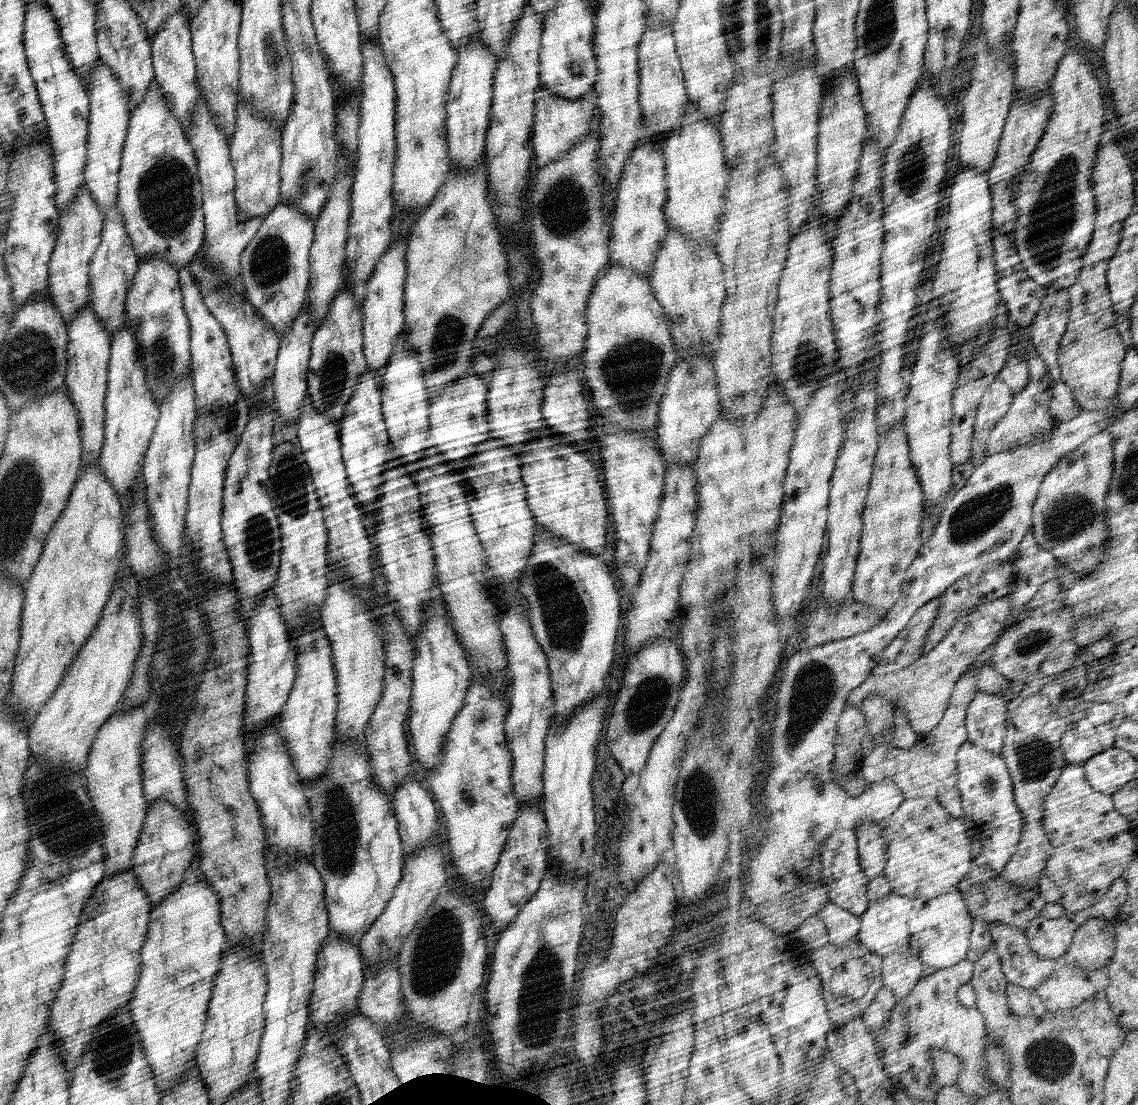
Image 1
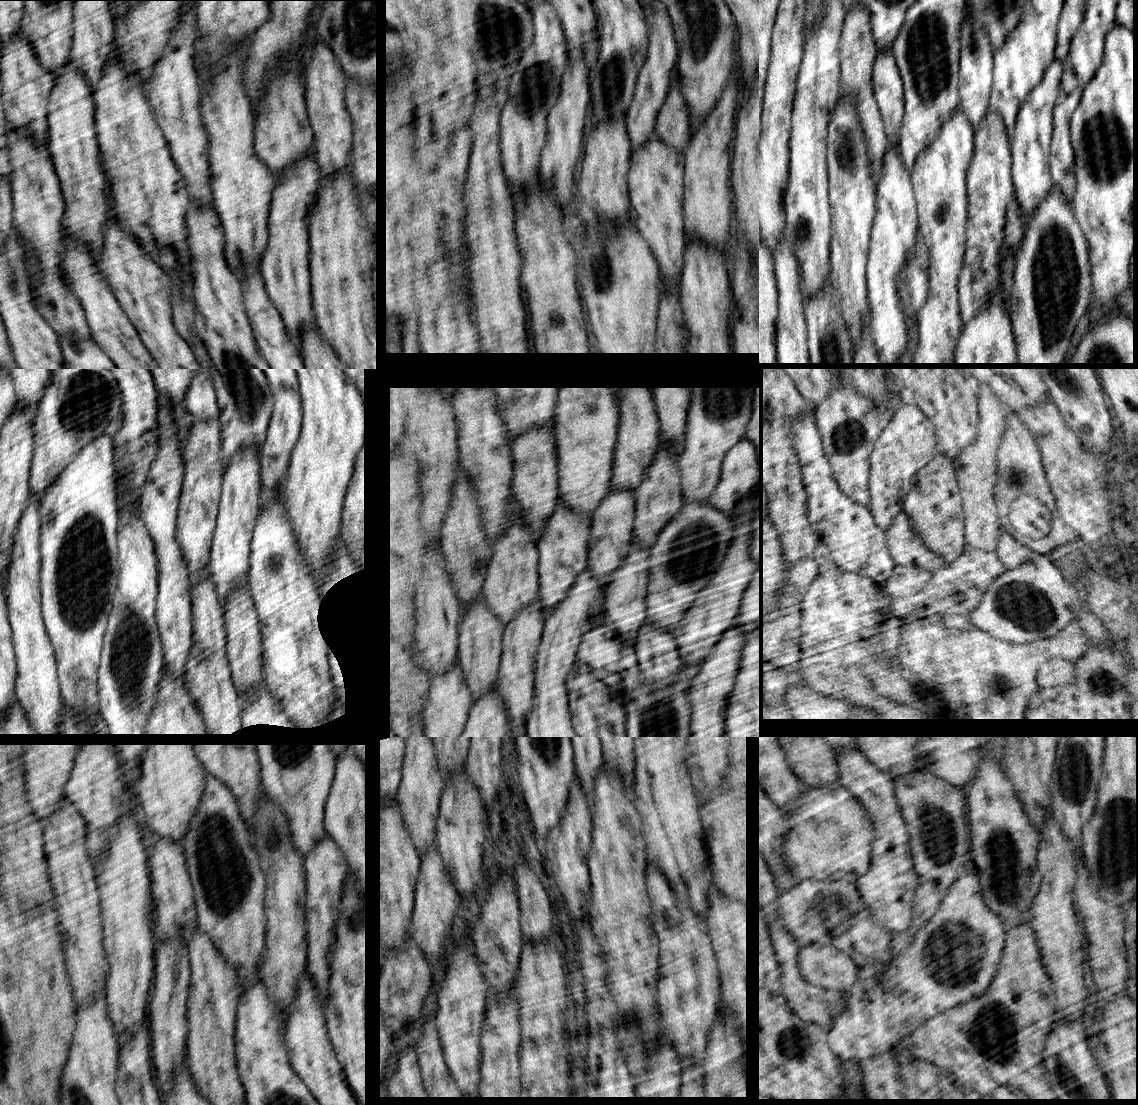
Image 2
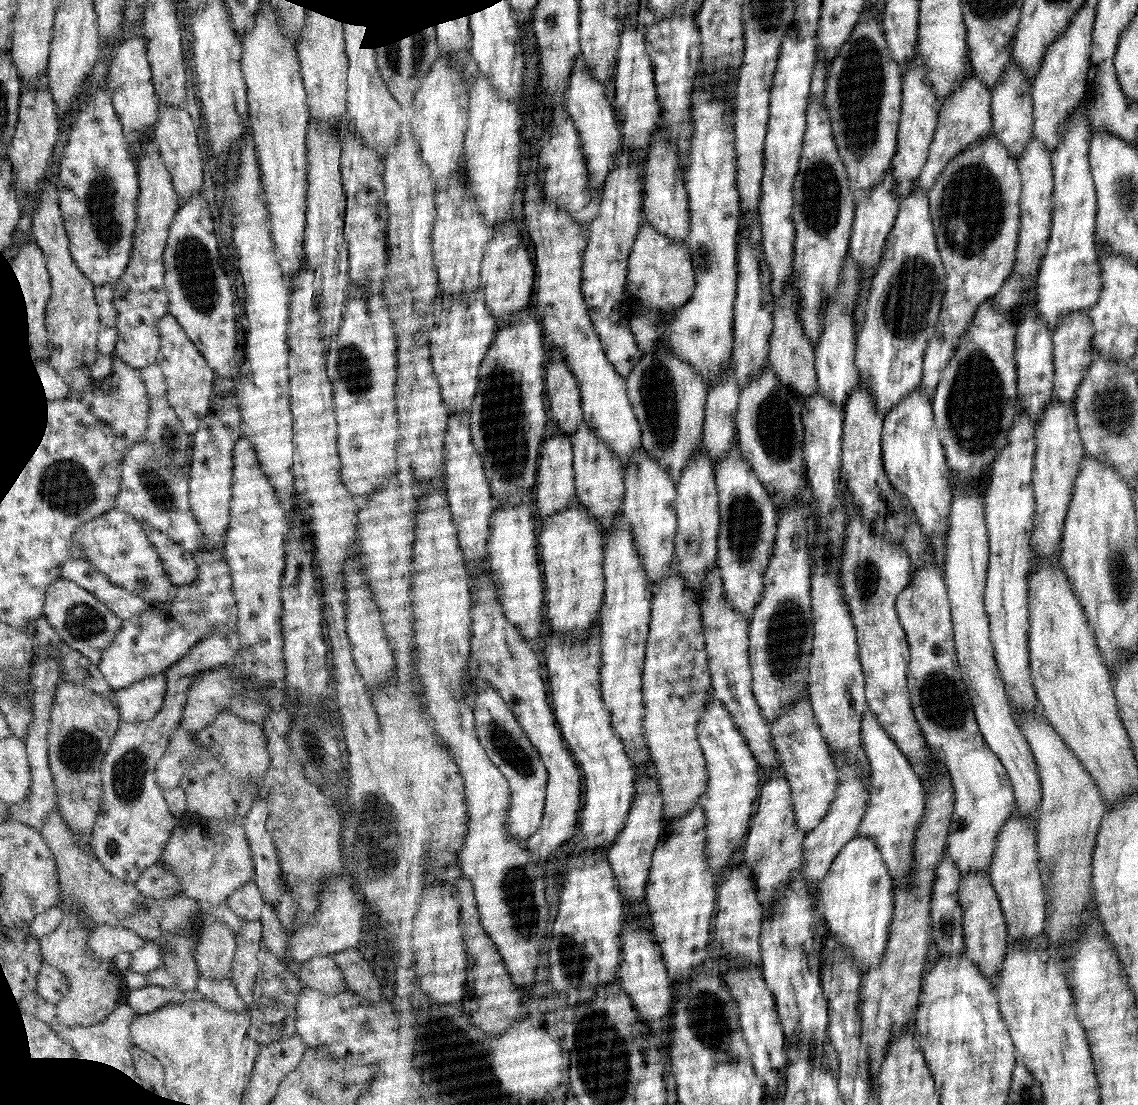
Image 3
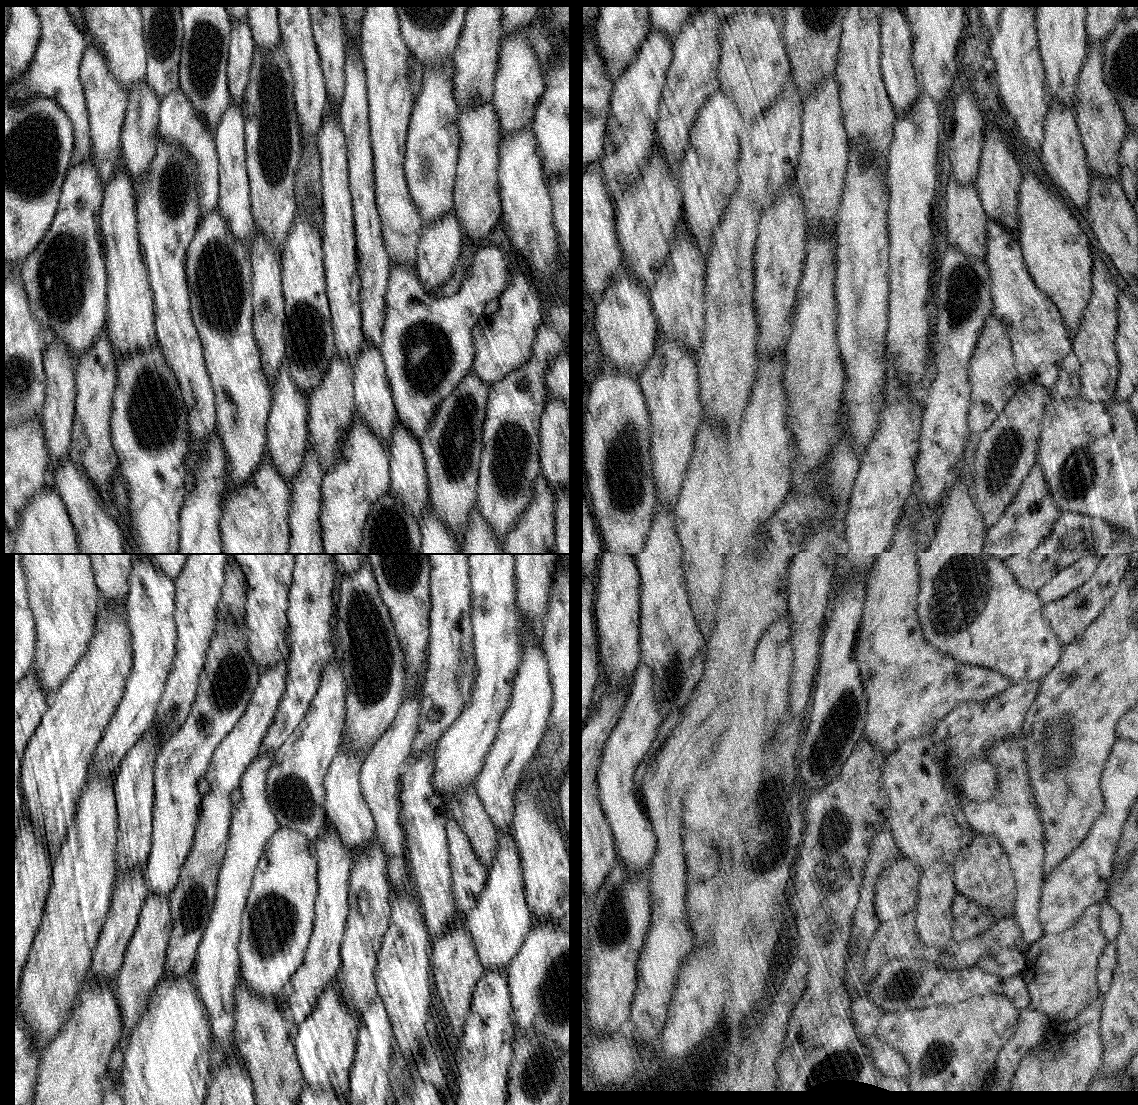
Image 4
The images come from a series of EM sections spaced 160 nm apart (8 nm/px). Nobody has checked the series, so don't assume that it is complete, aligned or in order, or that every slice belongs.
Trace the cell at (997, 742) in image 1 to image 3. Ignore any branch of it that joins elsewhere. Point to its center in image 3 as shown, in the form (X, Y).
(136, 703)

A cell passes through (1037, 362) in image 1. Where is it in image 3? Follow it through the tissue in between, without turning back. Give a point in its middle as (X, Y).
(63, 470)

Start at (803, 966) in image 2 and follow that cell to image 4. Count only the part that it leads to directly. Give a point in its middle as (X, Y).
(1073, 578)

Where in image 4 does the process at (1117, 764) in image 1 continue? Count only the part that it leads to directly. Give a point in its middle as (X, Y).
(1082, 881)

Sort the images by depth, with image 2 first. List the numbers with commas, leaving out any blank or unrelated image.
2, 4, 3, 1

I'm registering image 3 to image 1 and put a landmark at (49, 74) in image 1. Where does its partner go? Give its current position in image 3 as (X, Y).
(1089, 75)

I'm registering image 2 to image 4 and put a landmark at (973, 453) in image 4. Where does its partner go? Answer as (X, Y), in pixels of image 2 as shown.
(970, 809)

